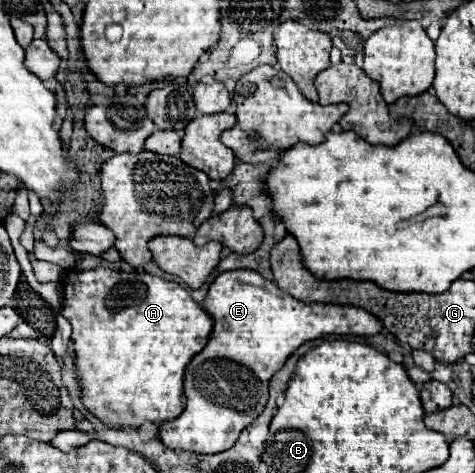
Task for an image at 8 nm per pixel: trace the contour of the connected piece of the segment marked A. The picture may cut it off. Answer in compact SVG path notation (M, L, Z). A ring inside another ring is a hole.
M97 266L93 270L79 270L71 268L65 272L65 276L59 280L63 286L63 310L61 314L71 322L73 326L73 344L75 344L75 376L79 380L79 390L81 390L81 400L85 408L97 416L103 424L109 428L139 428L143 422L167 422L179 416L183 412L183 374L191 358L203 350L203 346L209 340L213 320L203 308L189 296L189 292L177 284L177 282L167 282L159 276L151 276L147 272L119 272L111 270L105 266Z

